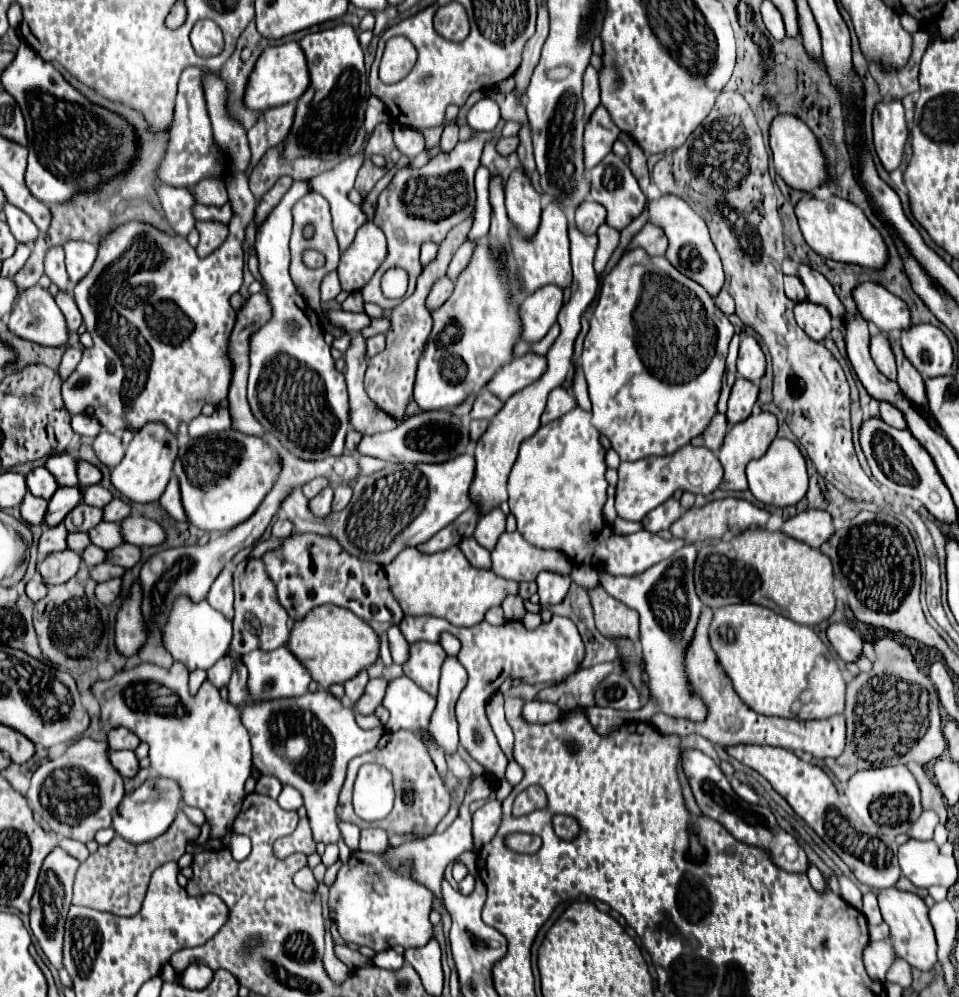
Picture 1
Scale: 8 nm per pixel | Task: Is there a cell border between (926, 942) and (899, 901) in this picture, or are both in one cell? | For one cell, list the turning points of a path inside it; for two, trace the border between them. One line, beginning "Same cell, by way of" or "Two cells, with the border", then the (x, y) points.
Same cell, by way of (911, 922)

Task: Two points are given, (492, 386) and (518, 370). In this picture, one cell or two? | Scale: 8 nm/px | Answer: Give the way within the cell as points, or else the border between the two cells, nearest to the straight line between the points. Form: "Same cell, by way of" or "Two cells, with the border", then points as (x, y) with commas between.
Same cell, by way of (505, 377)

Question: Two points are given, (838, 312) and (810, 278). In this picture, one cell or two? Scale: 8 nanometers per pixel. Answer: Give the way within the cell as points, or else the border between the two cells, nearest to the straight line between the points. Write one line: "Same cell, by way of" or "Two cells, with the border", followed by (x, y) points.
Same cell, by way of (824, 292)

